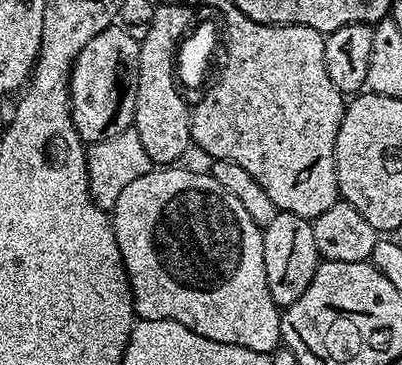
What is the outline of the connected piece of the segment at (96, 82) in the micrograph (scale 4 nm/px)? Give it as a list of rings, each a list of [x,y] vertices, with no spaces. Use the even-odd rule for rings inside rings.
[[[105,32],[96,34],[79,52],[75,63],[75,125],[77,137],[85,144],[99,142],[106,137],[114,129],[113,121],[121,110],[121,86],[117,83],[121,78],[121,54],[107,35]]]

